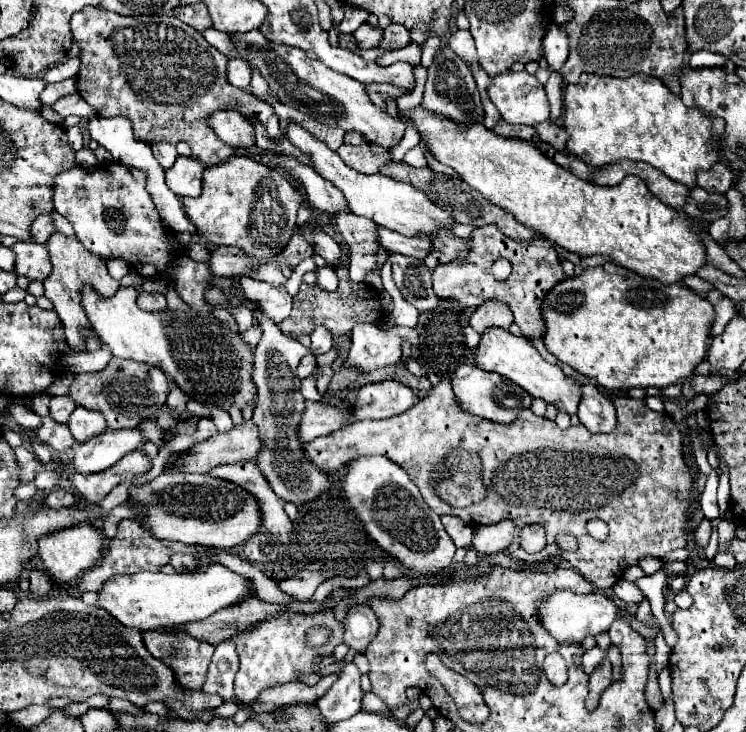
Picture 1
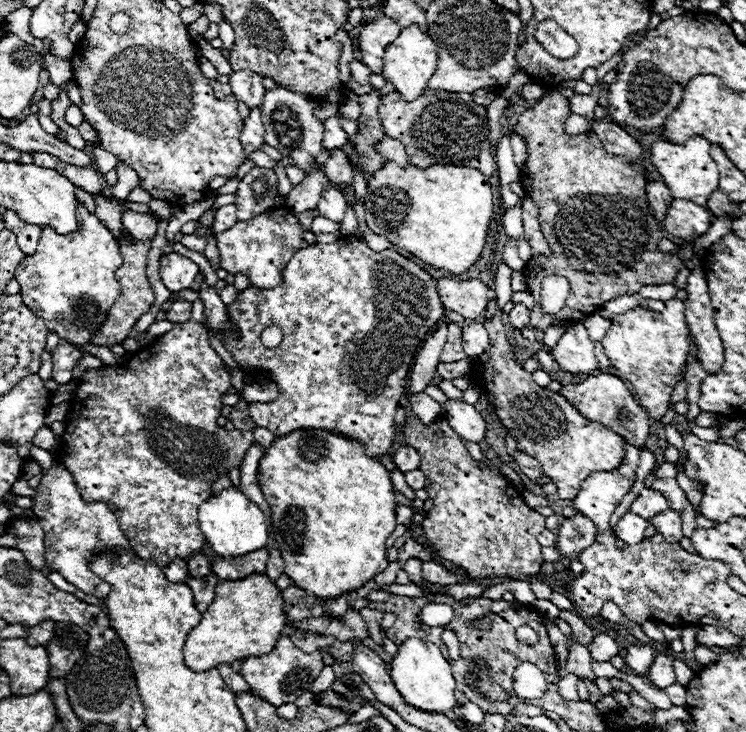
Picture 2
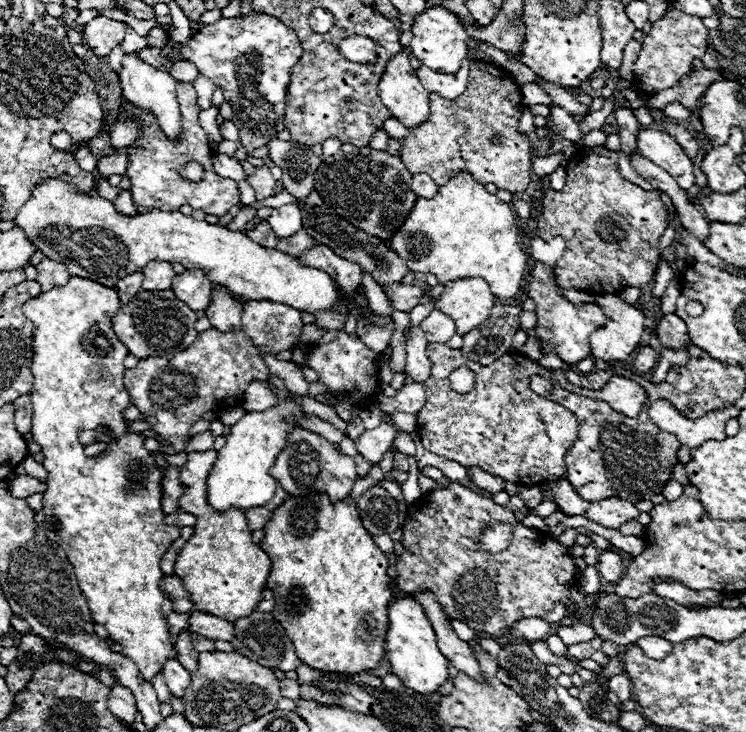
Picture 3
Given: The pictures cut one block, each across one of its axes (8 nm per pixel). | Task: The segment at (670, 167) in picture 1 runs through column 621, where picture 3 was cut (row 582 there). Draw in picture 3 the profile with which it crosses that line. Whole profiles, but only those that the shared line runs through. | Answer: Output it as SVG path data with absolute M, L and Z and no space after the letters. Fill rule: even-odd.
M72 276L72 280L68 280L66 286L62 288L52 288L48 292L42 292L38 298L32 298L28 300L24 306L22 306L22 312L24 316L34 324L34 336L32 336L32 350L34 350L34 358L32 358L32 376L34 376L34 388L30 392L32 396L32 404L34 404L34 424L32 424L32 440L40 446L40 452L44 454L44 460L42 460L42 466L44 470L48 472L48 480L46 480L46 492L42 494L44 496L44 516L46 520L42 522L42 528L46 532L46 536L50 536L54 542L58 542L70 564L74 566L74 574L78 578L78 584L80 584L80 590L84 592L86 596L86 602L92 610L92 618L96 624L102 624L106 630L108 630L108 636L118 642L122 646L122 654L132 658L136 662L136 666L140 668L140 674L146 678L146 680L152 680L154 674L162 672L162 664L176 656L174 652L174 646L170 642L170 632L168 632L168 626L166 626L166 616L172 612L172 604L170 600L162 594L160 590L160 580L162 580L162 570L160 570L160 560L164 556L164 552L168 550L168 546L180 536L180 528L176 526L166 526L164 524L164 512L162 512L162 476L164 476L164 468L156 464L154 460L154 454L150 450L144 448L144 440L146 440L146 434L144 432L128 432L128 420L124 418L124 410L130 406L130 396L124 388L124 358L128 354L126 346L118 340L118 336L114 334L112 330L112 318L116 314L116 310L120 308L120 300L118 300L118 290L114 288L106 288L102 284L96 284L94 280L88 280L88 278L80 278L80 276ZM96 428L112 428L112 440L108 442L108 448L102 452L102 456L86 456L84 452L84 446L80 444L78 440L78 434L82 430L96 430Z

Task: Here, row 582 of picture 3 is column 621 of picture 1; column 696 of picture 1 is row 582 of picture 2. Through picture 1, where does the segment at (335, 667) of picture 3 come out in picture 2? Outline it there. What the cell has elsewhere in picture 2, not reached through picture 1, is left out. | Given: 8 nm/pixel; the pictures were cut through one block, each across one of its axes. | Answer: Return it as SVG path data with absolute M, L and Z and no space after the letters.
M298 428L298 430L292 430L280 438L274 440L274 444L264 452L264 456L260 458L260 468L258 468L258 486L262 488L262 494L266 498L266 502L270 504L270 510L272 510L272 526L274 526L274 536L276 536L276 544L278 548L282 550L282 558L284 558L284 564L286 564L286 574L292 578L292 582L306 590L308 594L312 596L318 596L318 598L330 598L330 596L340 596L340 594L346 594L350 590L356 590L360 588L364 582L372 580L374 574L382 572L386 566L388 566L388 558L386 558L386 538L394 532L396 528L396 502L394 502L394 486L392 486L392 480L388 476L388 470L378 462L374 460L372 456L368 456L364 452L364 446L358 442L358 440L352 440L352 438L346 438L338 432L328 432L328 430L316 430L316 428Z

